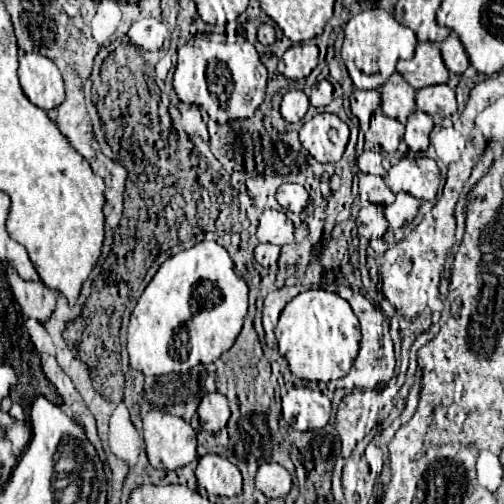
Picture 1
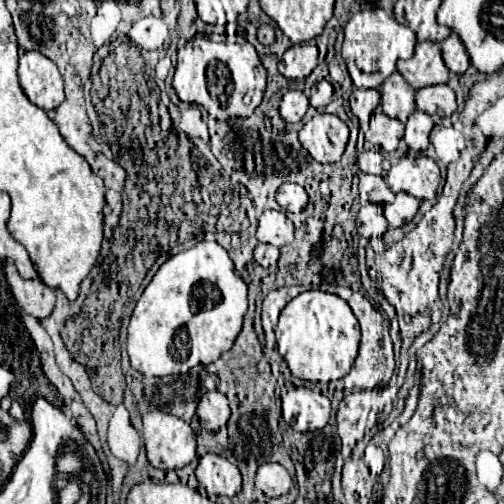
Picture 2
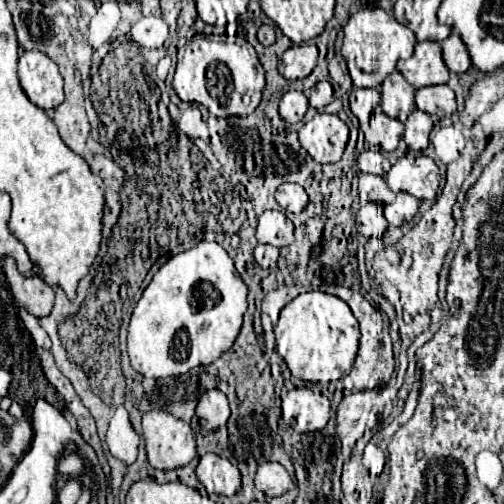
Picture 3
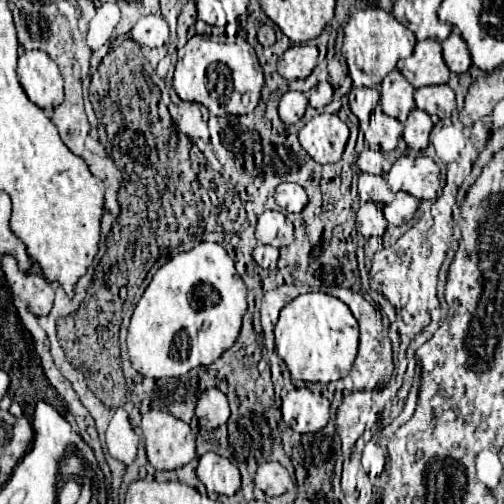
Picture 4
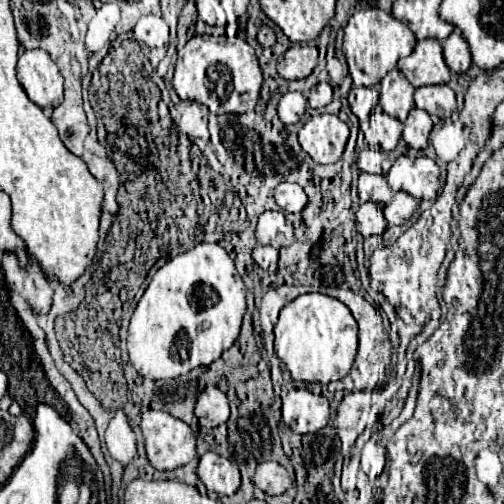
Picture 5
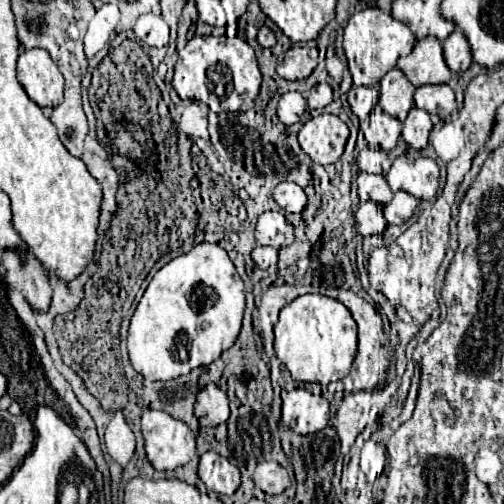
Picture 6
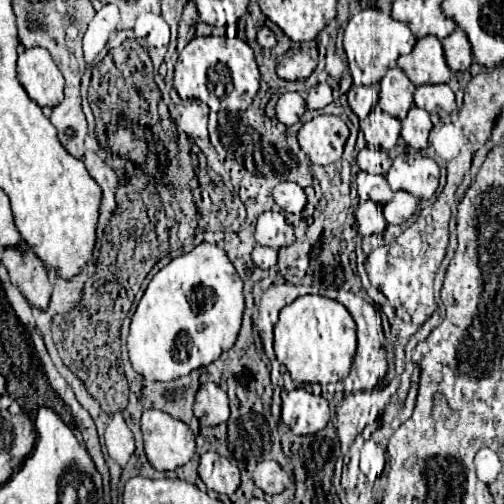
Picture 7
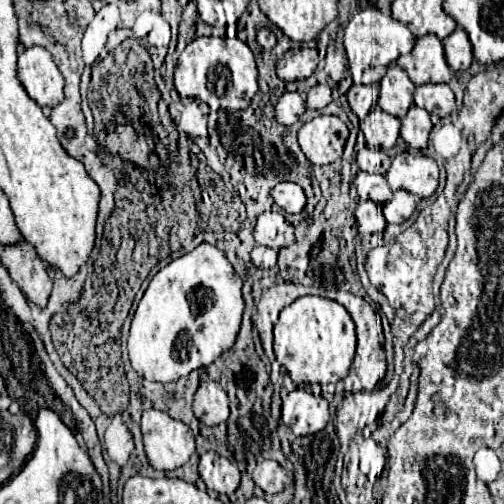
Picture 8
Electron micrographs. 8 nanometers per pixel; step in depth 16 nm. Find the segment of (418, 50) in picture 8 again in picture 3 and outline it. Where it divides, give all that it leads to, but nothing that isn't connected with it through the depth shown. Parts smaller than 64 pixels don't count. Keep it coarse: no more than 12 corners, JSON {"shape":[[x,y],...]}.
{"shape":[[418,42],[398,72],[414,86],[448,82],[442,48]]}

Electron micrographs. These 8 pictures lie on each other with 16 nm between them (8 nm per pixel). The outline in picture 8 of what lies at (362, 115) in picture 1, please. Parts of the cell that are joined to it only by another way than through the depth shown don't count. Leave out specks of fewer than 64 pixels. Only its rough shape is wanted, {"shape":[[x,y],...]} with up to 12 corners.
{"shape":[[354,84],[350,108],[360,120],[376,106],[378,84]]}

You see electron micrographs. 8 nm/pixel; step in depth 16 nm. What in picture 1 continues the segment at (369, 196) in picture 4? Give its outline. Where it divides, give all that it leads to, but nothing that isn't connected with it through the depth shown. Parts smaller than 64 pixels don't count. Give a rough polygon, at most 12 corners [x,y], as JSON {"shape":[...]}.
{"shape":[[358,174],[360,200],[392,204],[394,192],[382,176]]}

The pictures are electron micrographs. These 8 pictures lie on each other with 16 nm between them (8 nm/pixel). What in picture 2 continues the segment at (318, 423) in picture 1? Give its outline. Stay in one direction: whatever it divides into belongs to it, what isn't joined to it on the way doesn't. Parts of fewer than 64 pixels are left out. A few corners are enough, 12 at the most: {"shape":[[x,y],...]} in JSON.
{"shape":[[288,367],[280,397],[284,422],[296,432],[322,430],[330,400],[304,388]]}

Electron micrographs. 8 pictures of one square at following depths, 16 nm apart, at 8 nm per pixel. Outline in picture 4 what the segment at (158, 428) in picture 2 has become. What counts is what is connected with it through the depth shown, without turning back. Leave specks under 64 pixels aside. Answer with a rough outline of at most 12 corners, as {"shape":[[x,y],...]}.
{"shape":[[168,412],[142,414],[146,454],[156,470],[196,456],[190,426]]}

